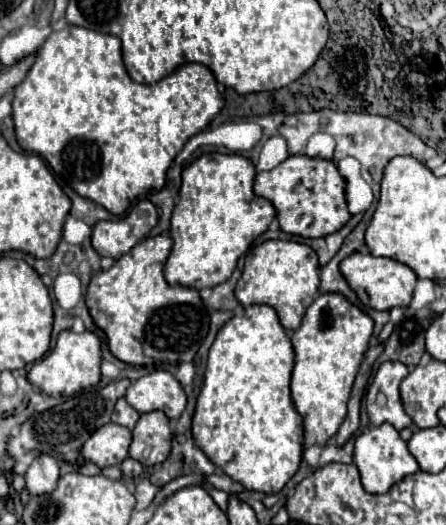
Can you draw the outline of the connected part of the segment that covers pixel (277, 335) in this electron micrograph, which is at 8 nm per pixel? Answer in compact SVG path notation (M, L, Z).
M249 306L243 316L233 316L217 332L205 366L205 380L197 396L193 412L193 440L205 456L223 470L231 480L239 482L245 490L275 494L297 472L303 454L303 422L297 414L289 380L293 370L293 346L279 324L277 312L271 306Z

